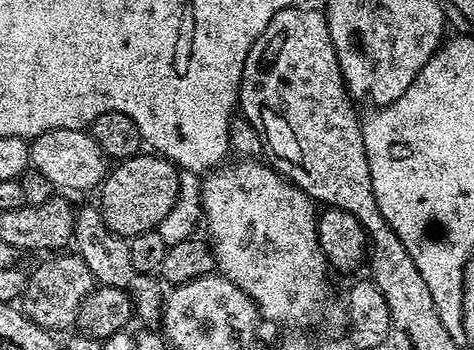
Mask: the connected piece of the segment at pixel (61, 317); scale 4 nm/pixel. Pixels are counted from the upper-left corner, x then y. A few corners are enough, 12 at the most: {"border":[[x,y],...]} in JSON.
{"border":[[77,254],[27,272],[21,310],[52,334],[72,327],[97,281]]}

